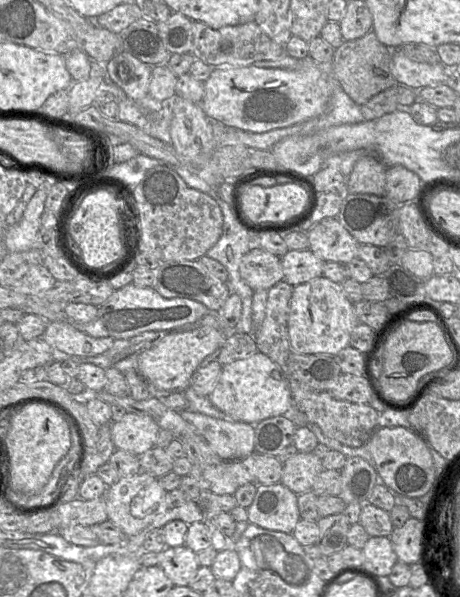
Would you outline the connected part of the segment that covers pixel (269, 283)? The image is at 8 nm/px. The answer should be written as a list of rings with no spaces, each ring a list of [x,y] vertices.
[[[252,248],[243,256],[239,272],[241,278],[253,291],[268,291],[283,281],[280,257],[259,248]]]

